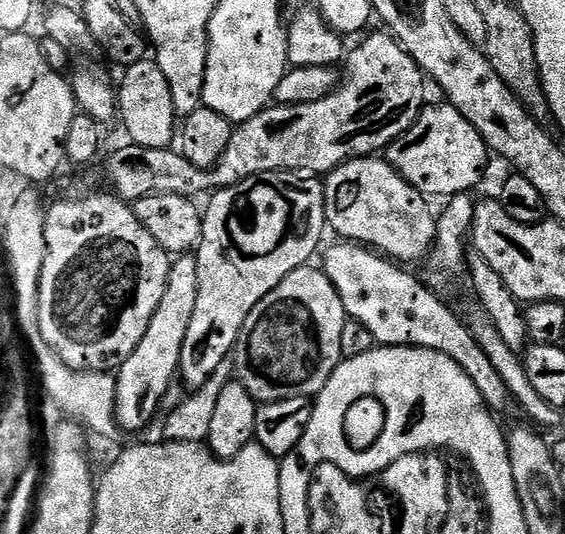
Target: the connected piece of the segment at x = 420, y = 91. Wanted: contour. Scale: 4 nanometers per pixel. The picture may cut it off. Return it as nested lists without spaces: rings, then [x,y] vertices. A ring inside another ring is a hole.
[[[382,32],[364,38],[360,39],[362,42],[354,50],[352,47],[348,51],[340,85],[329,96],[315,103],[298,106],[273,104],[251,116],[234,129],[231,140],[227,140],[227,148],[223,156],[207,170],[191,164],[191,160],[187,160],[173,148],[160,150],[132,144],[119,147],[105,166],[106,172],[109,173],[109,182],[113,185],[110,186],[112,193],[130,204],[152,194],[174,194],[197,200],[200,199],[200,194],[208,195],[213,191],[225,190],[228,186],[234,186],[263,172],[295,170],[325,176],[330,170],[342,166],[352,158],[367,158],[384,151],[385,147],[391,145],[398,136],[406,134],[411,129],[421,111],[425,109],[427,78],[417,67],[415,59],[401,47],[401,43],[392,34]]]

